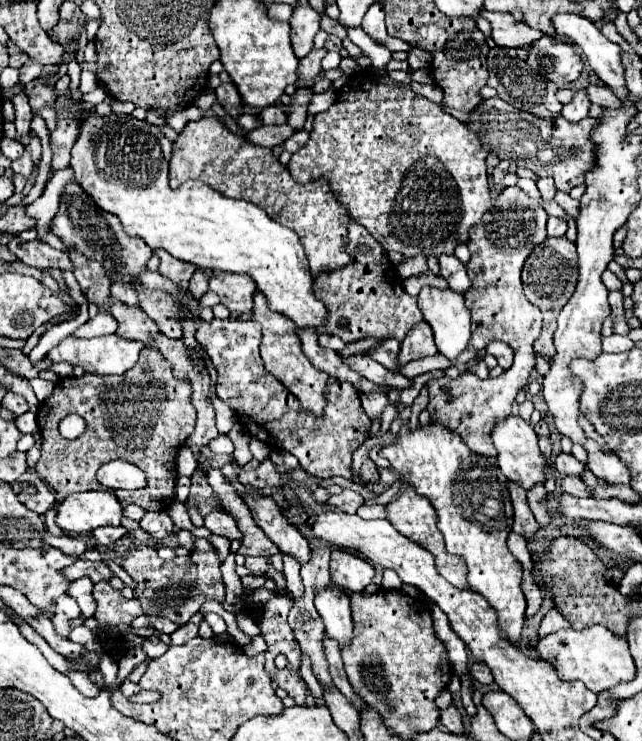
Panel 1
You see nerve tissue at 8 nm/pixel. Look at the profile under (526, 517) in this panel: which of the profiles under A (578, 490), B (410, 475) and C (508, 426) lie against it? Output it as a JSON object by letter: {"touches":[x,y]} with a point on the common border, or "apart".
{"A":"apart","B":{"touches":[512,505]},"C":{"touches":[518,484]}}

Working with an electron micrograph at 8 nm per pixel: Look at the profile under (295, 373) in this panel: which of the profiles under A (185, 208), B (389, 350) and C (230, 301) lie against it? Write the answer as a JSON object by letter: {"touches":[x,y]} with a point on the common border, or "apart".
{"A":{"touches":[276,311]},"B":"apart","C":{"touches":[253,300]}}

